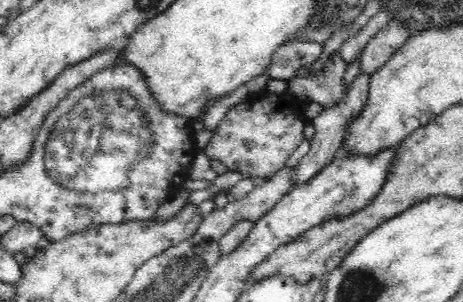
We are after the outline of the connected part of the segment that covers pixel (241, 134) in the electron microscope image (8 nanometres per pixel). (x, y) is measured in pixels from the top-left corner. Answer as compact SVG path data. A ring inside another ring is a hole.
M265 88L255 92L226 112L203 152L209 159L222 162L229 171L238 171L245 178L271 179L286 166L305 139L303 127L309 121L301 106L301 100L287 92L269 94Z

